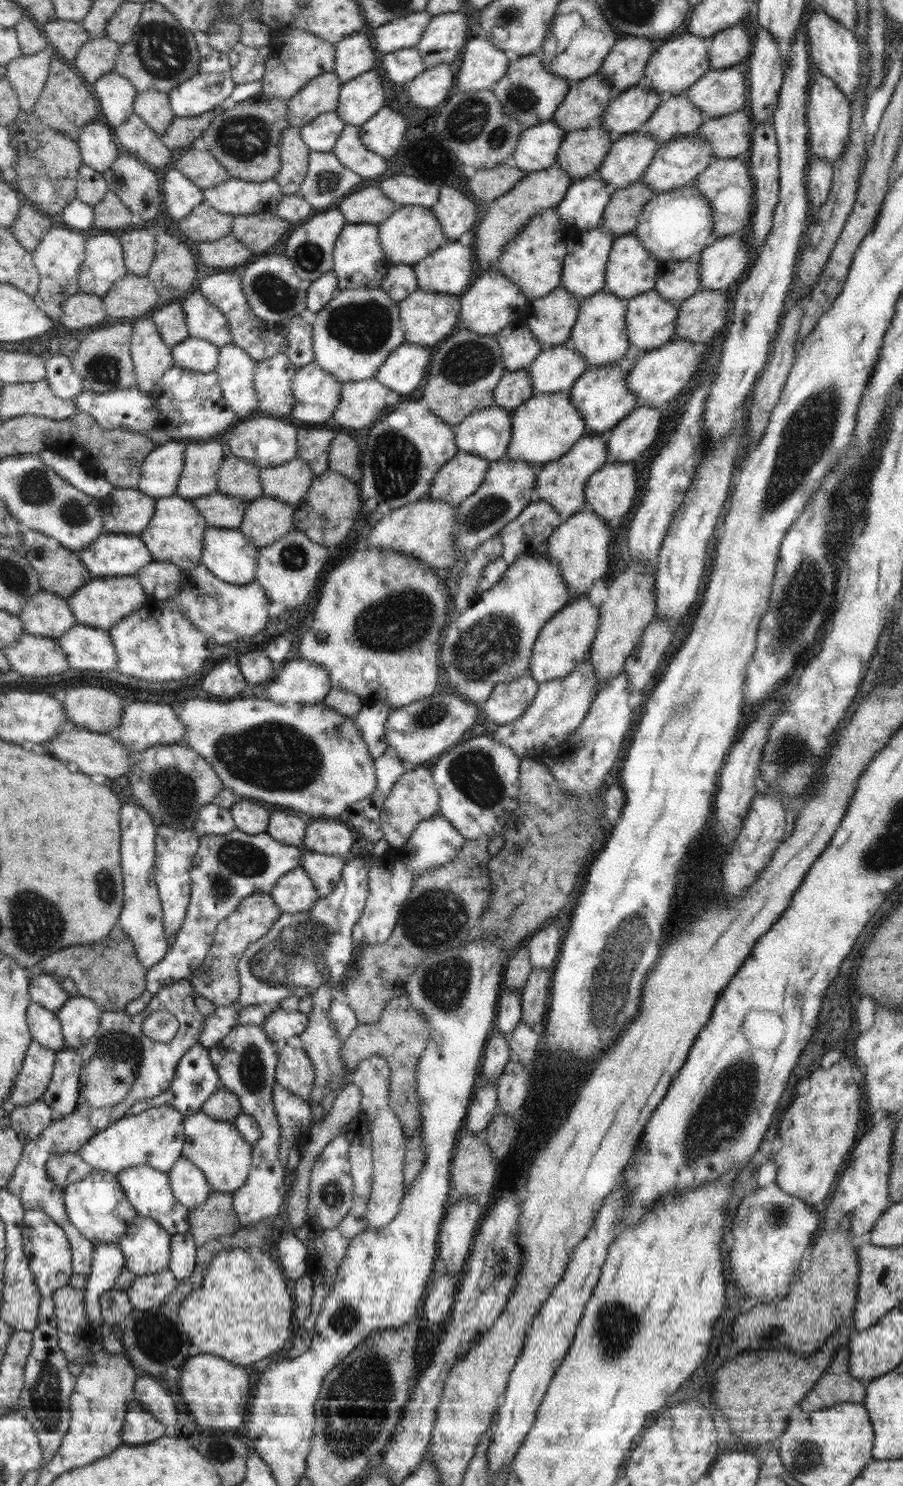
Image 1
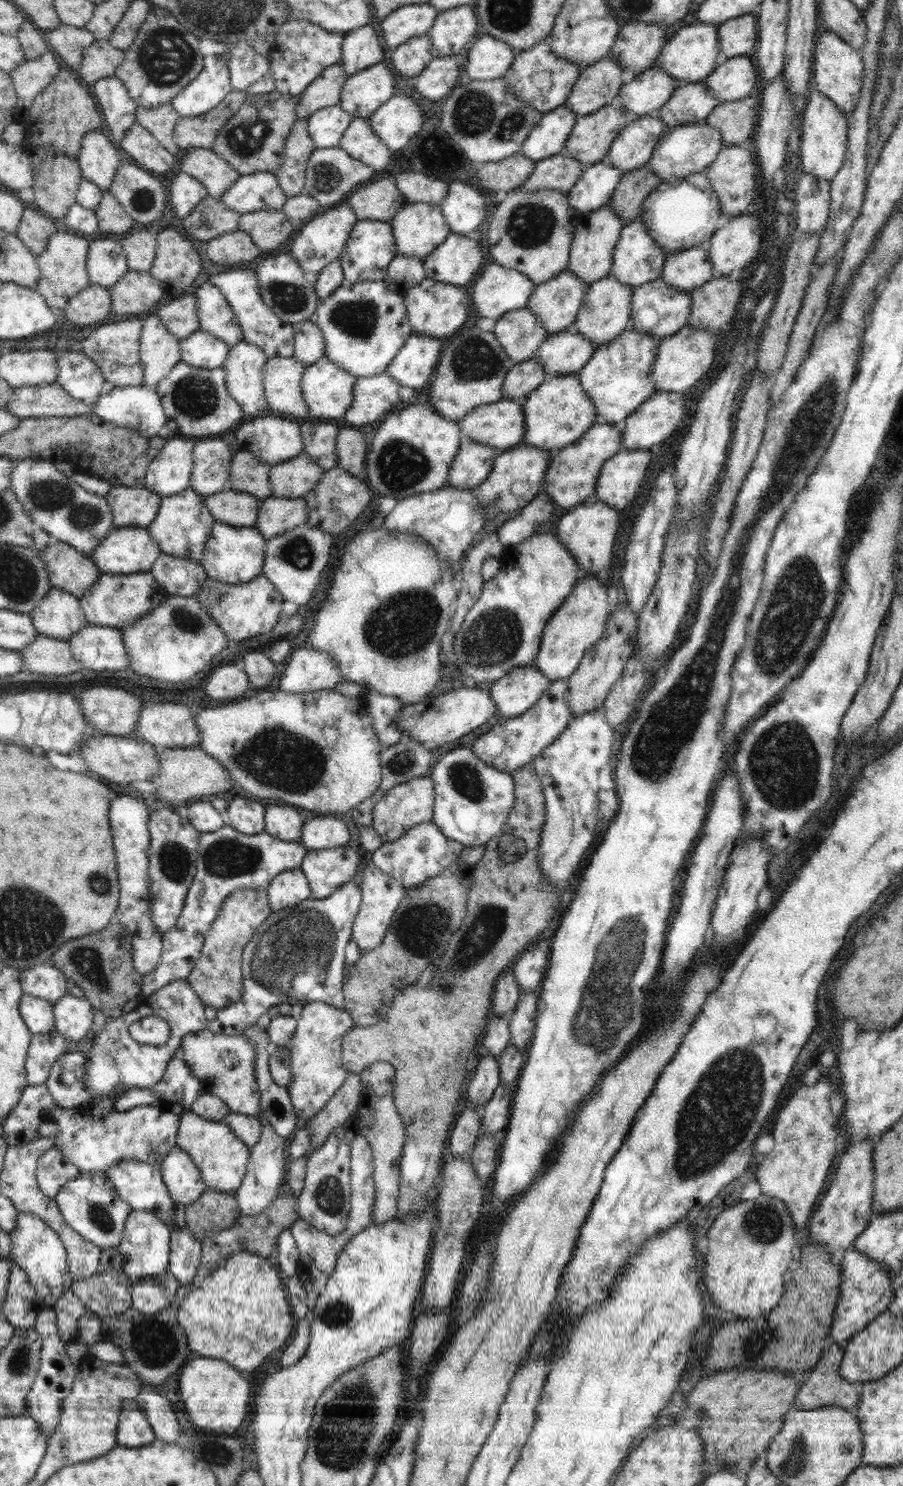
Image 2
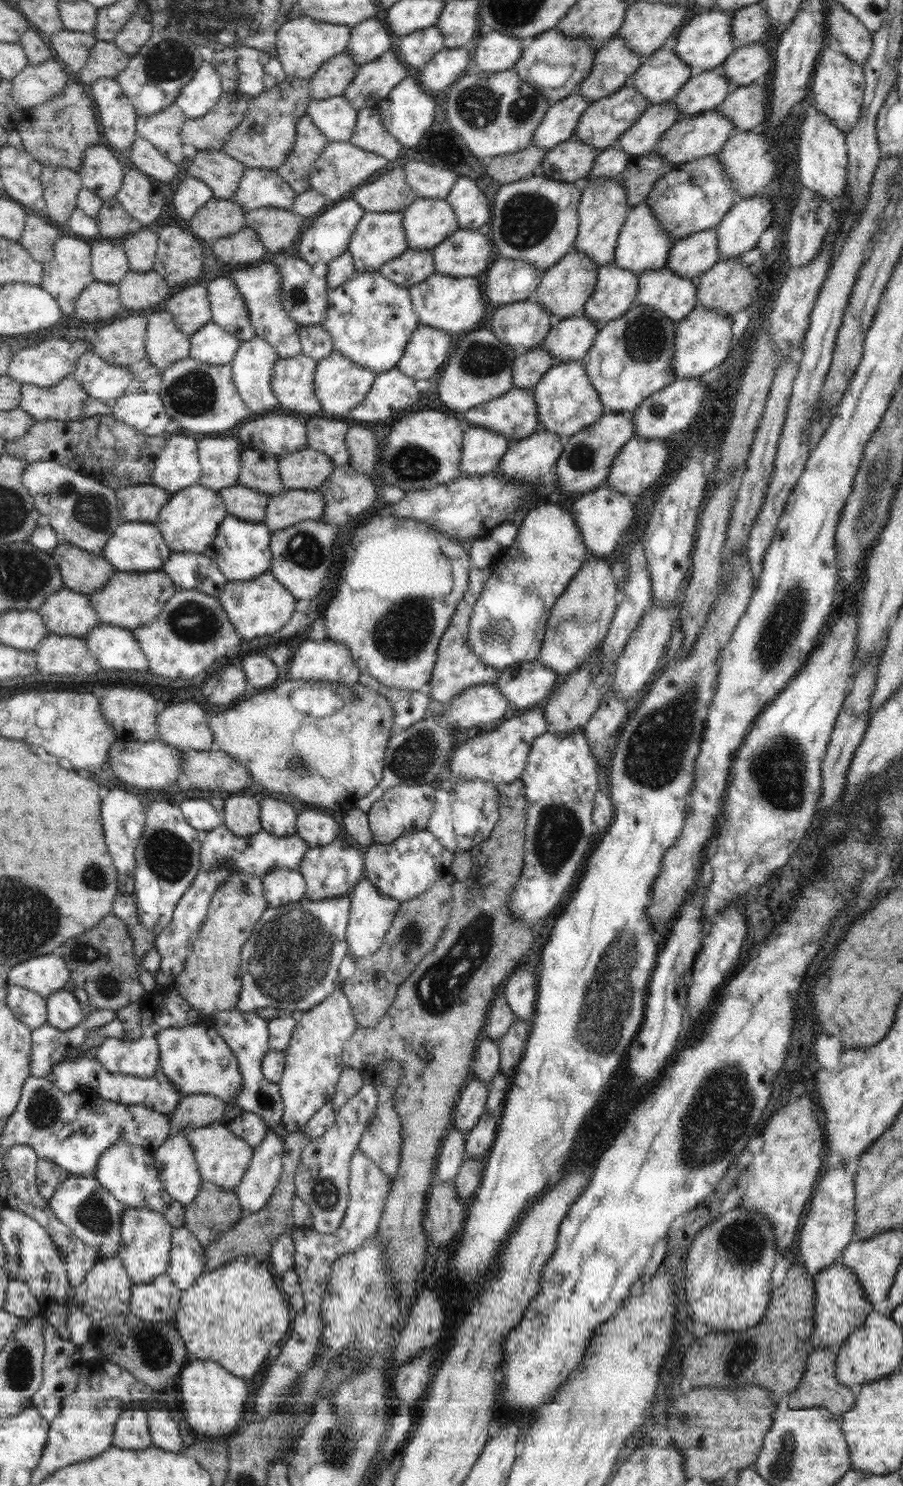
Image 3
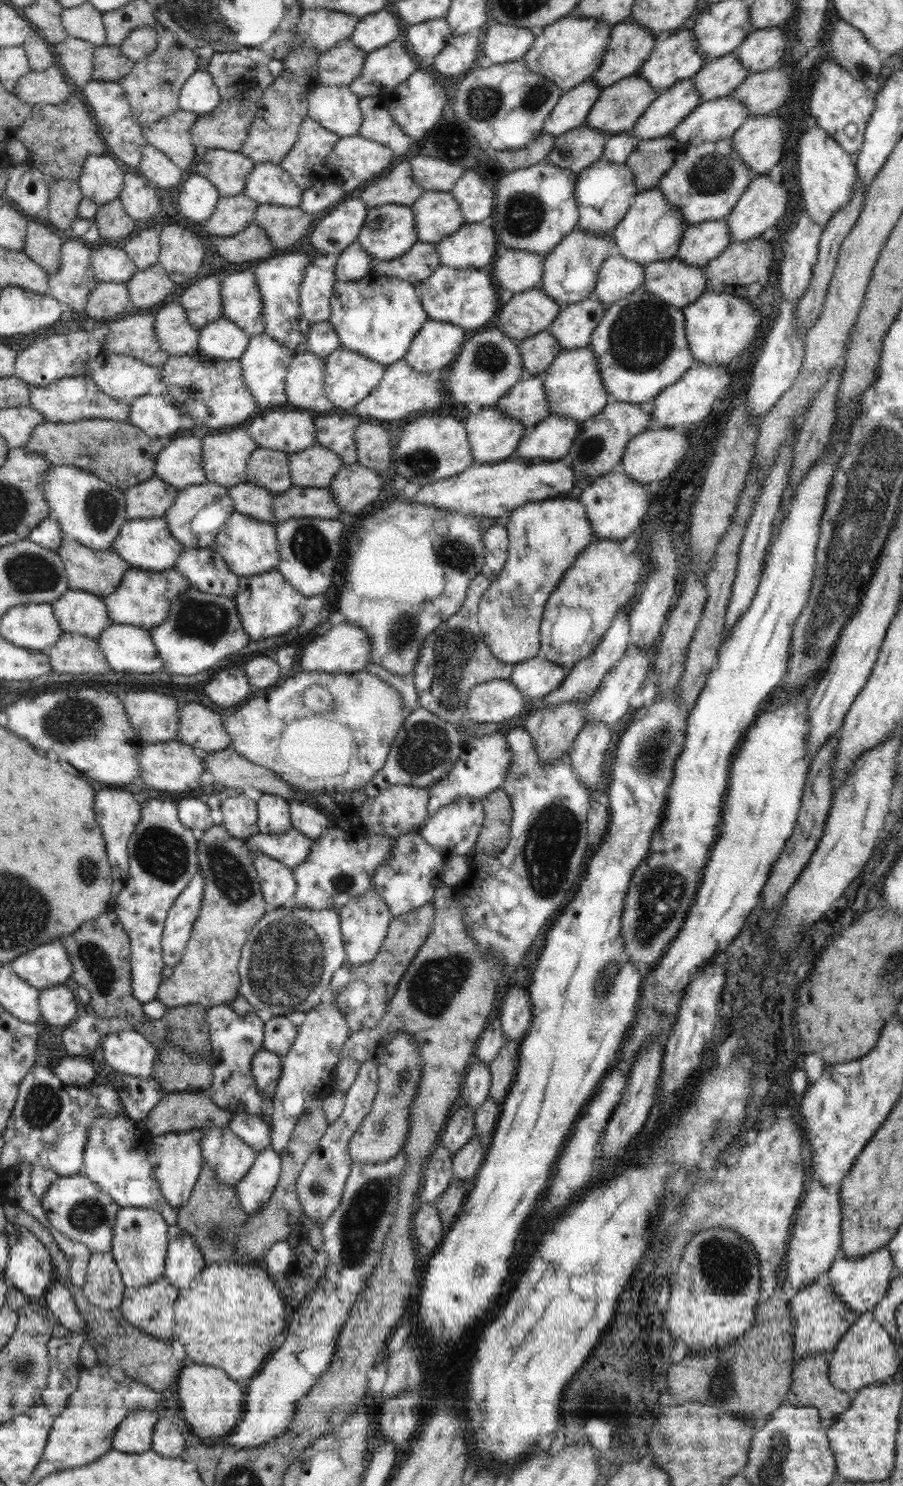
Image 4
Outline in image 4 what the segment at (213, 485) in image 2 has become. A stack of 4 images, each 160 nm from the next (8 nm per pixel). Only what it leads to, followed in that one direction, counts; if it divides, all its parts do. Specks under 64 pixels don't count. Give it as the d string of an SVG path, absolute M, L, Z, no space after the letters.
M244 427L234 428L228 434L206 436L203 444L203 469L208 481L232 487L246 482L248 461L256 441Z

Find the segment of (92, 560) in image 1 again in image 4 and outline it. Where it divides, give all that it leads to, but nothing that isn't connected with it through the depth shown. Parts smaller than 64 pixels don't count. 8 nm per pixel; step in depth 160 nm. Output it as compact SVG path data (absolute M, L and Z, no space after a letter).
M164 517L127 519L114 539L111 549L116 551L131 567L148 571L174 568L180 553L184 550L182 543L170 534Z

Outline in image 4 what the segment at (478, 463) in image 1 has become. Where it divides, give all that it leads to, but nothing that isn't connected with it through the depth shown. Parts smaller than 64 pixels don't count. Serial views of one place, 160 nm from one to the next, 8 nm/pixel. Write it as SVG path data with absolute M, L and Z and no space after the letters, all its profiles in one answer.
M496 405L482 406L478 414L471 414L464 423L474 460L483 465L497 463L514 455L526 429L518 419L502 416Z

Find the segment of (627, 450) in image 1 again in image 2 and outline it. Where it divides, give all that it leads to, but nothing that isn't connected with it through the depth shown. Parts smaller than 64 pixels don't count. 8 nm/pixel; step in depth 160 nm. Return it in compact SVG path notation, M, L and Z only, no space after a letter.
M658 391L626 418L621 435L621 446L628 450L648 450L664 442L684 418L682 393Z

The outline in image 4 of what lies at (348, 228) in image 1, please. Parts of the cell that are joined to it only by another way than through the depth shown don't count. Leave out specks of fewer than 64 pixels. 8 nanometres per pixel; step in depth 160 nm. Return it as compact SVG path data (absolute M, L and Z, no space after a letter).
M394 203L369 208L356 241L363 246L366 254L371 256L371 260L392 260L401 257L418 241L414 211L409 206Z

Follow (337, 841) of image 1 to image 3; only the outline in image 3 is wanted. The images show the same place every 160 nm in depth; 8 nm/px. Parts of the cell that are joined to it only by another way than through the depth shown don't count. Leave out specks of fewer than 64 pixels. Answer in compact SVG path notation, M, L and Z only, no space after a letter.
M304 809L297 816L296 835L309 847L326 846L337 838L341 826L329 815Z

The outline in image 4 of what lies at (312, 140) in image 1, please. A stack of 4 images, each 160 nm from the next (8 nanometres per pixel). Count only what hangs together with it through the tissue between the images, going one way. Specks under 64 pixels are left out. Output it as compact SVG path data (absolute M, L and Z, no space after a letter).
M315 86L308 97L307 116L339 137L358 135L363 121L359 98L349 86Z

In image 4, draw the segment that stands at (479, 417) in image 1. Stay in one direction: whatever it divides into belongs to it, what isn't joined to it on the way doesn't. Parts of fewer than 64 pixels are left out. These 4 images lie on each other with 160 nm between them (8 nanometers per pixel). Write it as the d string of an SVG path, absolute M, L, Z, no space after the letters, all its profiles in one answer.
M525 376L495 405L502 416L518 419L528 428L549 416L546 399L542 376Z

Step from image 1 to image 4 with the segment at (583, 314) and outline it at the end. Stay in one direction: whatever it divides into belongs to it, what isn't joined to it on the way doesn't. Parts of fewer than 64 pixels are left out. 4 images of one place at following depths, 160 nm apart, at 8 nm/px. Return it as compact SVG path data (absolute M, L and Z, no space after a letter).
M612 255L602 263L598 280L595 282L594 293L600 304L607 309L614 302L633 294L644 284L644 265L624 258L622 255Z

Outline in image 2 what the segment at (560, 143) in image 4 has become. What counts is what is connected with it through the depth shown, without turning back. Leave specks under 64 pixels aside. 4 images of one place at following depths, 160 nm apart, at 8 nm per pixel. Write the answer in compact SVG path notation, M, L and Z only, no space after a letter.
M566 152L558 153L535 163L534 170L522 186L529 193L542 189L566 193L581 177L583 169L584 164L570 158Z

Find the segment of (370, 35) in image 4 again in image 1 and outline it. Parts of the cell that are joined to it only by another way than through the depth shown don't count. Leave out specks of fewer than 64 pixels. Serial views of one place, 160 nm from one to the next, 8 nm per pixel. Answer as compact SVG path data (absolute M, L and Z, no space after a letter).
M362 32L346 35L335 44L335 67L333 73L343 83L354 80L373 70L375 50Z

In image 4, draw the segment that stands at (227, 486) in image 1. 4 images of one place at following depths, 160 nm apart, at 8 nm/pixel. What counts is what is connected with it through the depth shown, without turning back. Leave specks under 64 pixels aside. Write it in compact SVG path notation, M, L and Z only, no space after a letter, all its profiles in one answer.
M257 446L248 461L246 482L260 485L271 494L292 488L289 454Z

